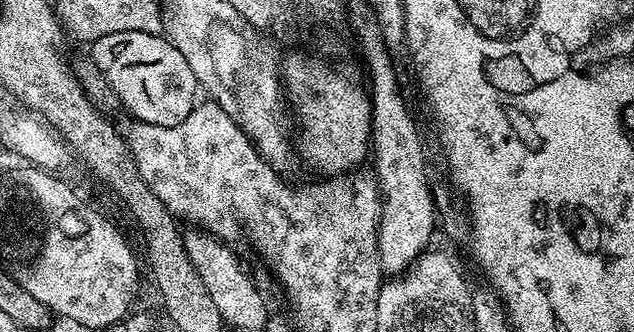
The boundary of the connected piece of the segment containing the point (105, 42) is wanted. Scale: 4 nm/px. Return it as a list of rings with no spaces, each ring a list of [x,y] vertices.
[[[135,30],[107,34],[92,41],[91,53],[96,66],[99,66],[111,89],[121,99],[124,111],[130,112],[134,121],[155,126],[179,126],[179,122],[191,114],[193,105],[198,103],[199,85],[195,74],[191,74],[191,66],[187,66],[183,54],[179,54],[179,50],[175,50],[175,46],[164,35],[143,34]]]

